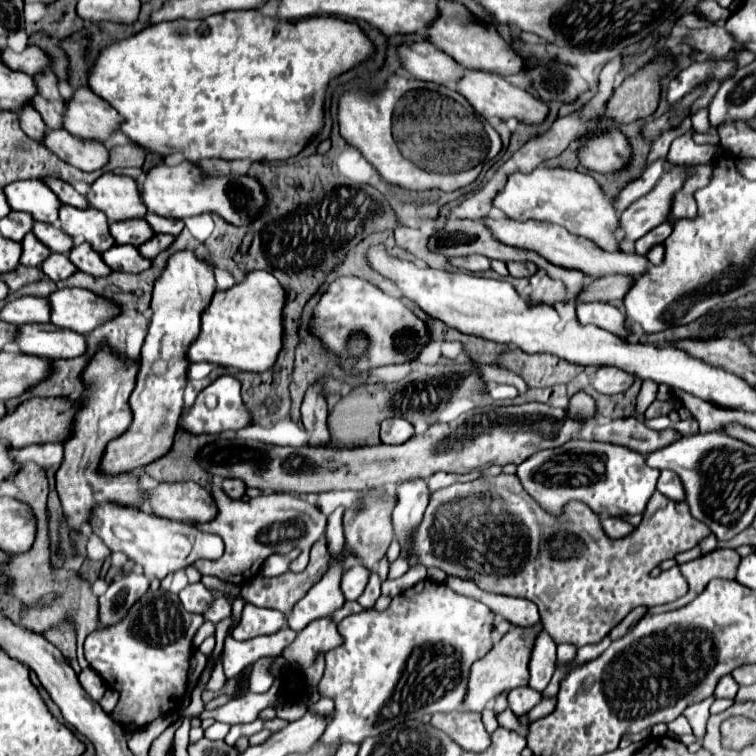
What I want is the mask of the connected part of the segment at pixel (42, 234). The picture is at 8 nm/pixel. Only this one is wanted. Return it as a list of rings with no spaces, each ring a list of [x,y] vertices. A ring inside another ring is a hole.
[[[35,222],[33,226],[33,234],[51,250],[51,252],[61,252],[67,254],[69,248],[73,248],[73,238],[69,238],[63,230],[53,228],[51,224],[43,224],[43,222]]]

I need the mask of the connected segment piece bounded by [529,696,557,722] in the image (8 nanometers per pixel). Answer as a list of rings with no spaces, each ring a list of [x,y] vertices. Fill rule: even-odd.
[[[555,696],[553,698],[543,698],[535,708],[533,708],[533,712],[529,712],[529,720],[531,722],[535,722],[537,718],[541,718],[541,716],[547,716],[549,712],[553,712],[553,708],[555,708]]]

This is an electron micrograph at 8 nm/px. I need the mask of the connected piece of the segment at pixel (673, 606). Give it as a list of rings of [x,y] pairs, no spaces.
[[[719,548],[719,550],[707,552],[707,554],[691,560],[687,564],[681,564],[679,570],[681,570],[683,578],[689,584],[689,592],[683,598],[675,600],[675,602],[649,608],[647,614],[659,614],[659,612],[667,612],[667,610],[677,610],[681,606],[689,604],[693,598],[697,598],[705,590],[705,584],[709,584],[709,580],[713,580],[713,578],[735,579],[739,562],[741,562],[741,556],[735,550]]]

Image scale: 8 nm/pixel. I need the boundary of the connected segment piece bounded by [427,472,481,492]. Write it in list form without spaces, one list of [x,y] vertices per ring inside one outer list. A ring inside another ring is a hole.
[[[439,472],[439,474],[433,474],[429,480],[427,480],[427,488],[429,492],[437,492],[445,486],[451,486],[455,482],[471,482],[475,478],[479,478],[481,472],[469,472],[469,474],[445,474],[445,472]]]

